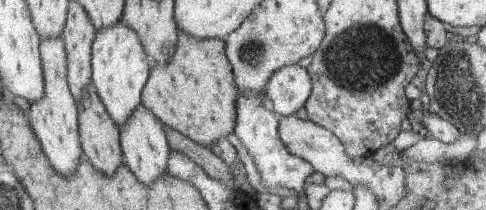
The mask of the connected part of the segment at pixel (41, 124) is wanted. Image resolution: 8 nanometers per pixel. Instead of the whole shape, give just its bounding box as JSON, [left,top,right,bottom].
[29,35,84,176]

